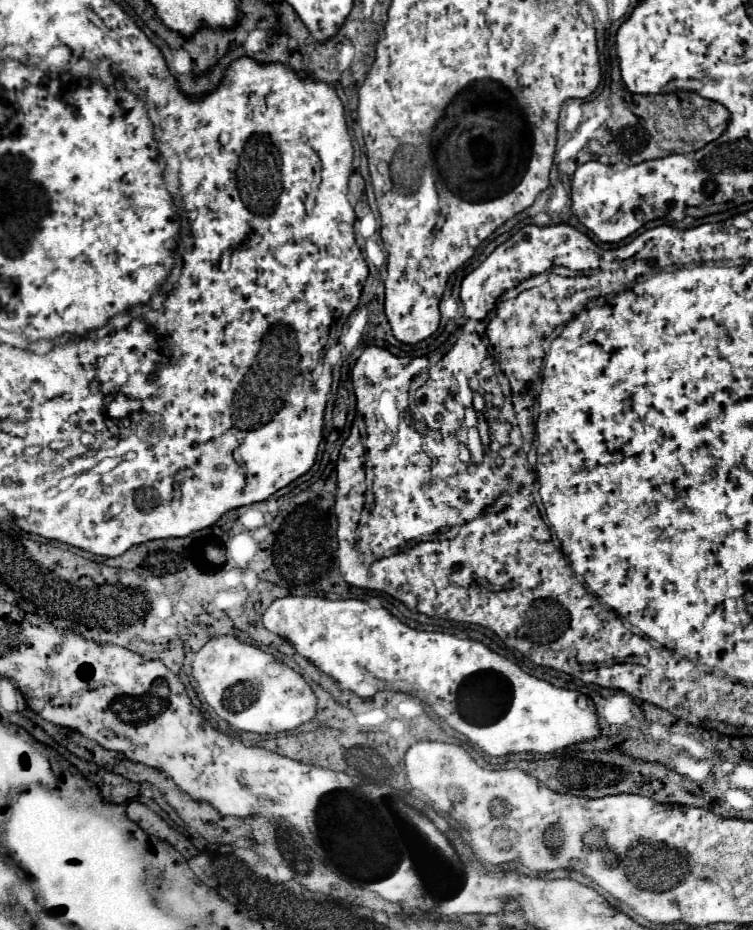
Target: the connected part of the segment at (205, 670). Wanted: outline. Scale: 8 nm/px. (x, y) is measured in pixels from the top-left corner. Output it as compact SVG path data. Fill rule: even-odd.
M220 636L206 642L192 660L192 676L208 706L240 732L288 732L312 720L316 714L316 696L298 672L272 654L234 636Z

